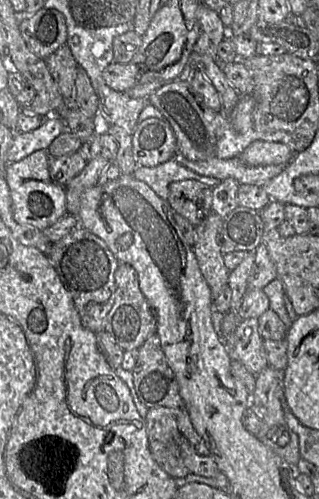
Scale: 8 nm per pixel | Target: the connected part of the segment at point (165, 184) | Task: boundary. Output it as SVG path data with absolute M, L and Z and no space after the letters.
M174 158L156 167L137 167L132 173L132 176L136 180L147 184L163 200L167 200L169 185L173 182L196 180L211 188L220 182L216 178L194 173L183 167Z

